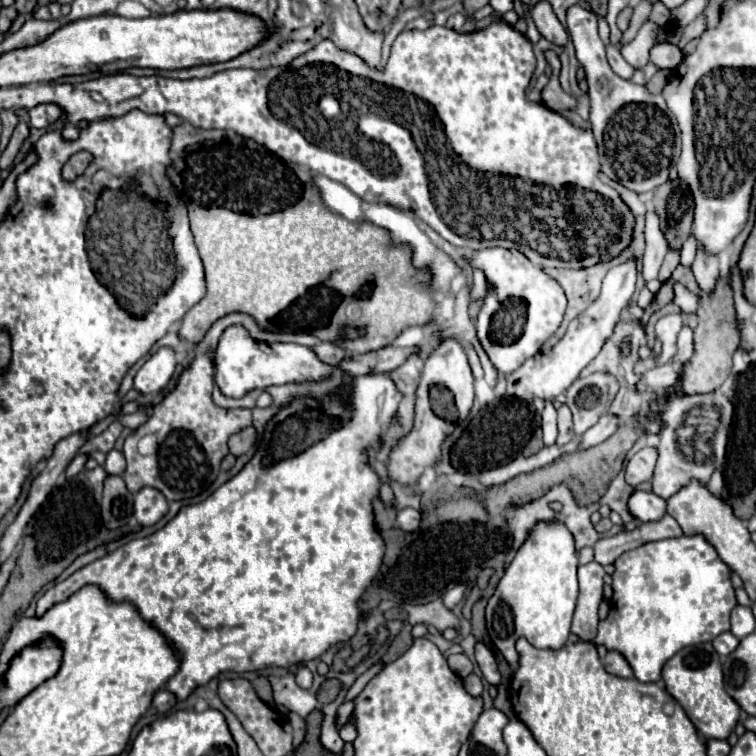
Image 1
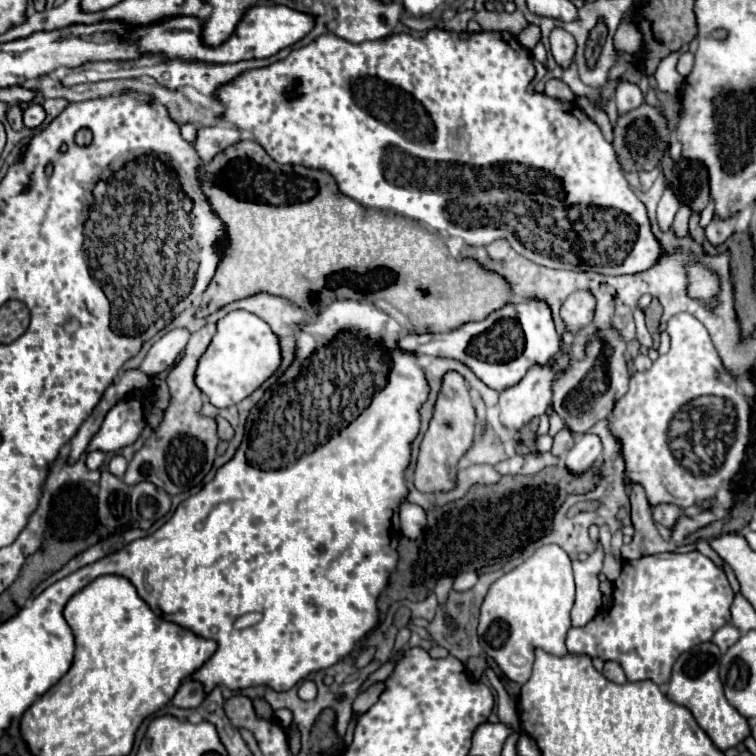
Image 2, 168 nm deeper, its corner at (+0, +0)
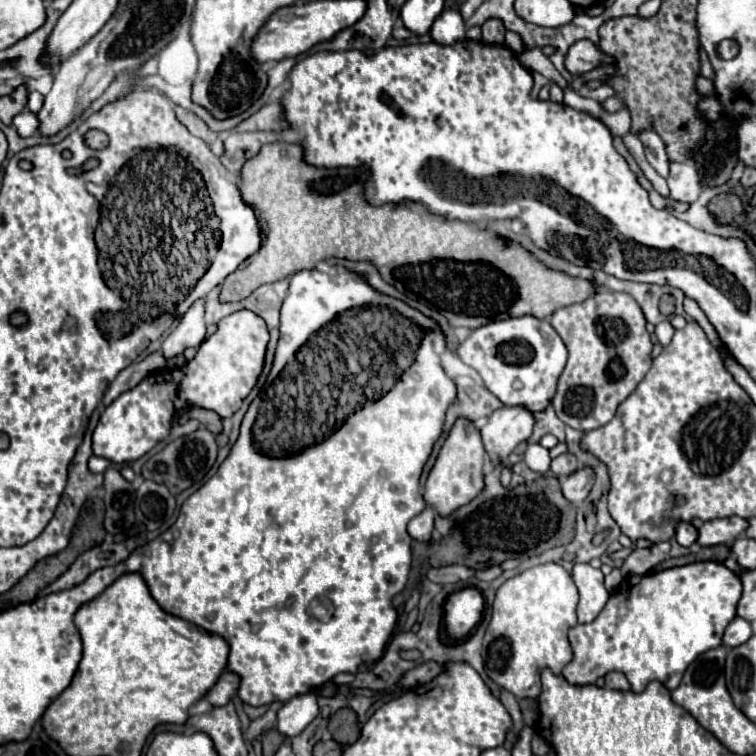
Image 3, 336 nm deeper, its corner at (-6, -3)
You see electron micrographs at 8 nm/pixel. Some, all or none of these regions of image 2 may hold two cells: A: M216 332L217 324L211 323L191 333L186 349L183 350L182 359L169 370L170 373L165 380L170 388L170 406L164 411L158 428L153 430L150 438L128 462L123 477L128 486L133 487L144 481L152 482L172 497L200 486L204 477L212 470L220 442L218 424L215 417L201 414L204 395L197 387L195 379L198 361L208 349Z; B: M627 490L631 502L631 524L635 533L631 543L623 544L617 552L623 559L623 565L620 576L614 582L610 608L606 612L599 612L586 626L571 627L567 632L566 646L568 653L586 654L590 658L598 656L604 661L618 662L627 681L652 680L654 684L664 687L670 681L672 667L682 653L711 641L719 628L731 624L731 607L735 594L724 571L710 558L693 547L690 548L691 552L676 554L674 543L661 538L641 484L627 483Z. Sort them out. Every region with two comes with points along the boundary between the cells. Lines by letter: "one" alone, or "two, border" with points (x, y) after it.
A: one
B: two, border (675, 549), (642, 555), (638, 558), (623, 561)

